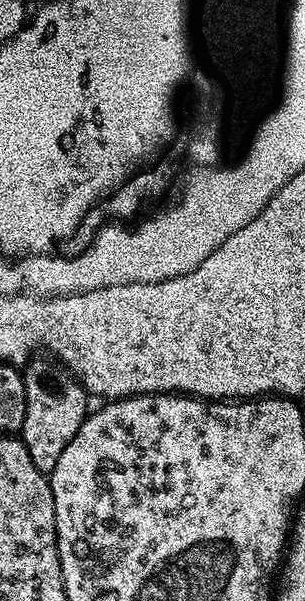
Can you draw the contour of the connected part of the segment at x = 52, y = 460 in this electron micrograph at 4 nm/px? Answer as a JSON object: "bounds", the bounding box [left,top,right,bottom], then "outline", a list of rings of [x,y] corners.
{"bounds":[20,367,88,475],"outline":[[[26,367],[23,368],[22,374],[25,383],[26,415],[20,438],[36,469],[48,475],[54,471],[60,455],[64,453],[68,442],[79,431],[88,414],[88,393],[72,375],[66,379],[58,379],[54,371],[46,375],[46,371],[29,371]]]}

